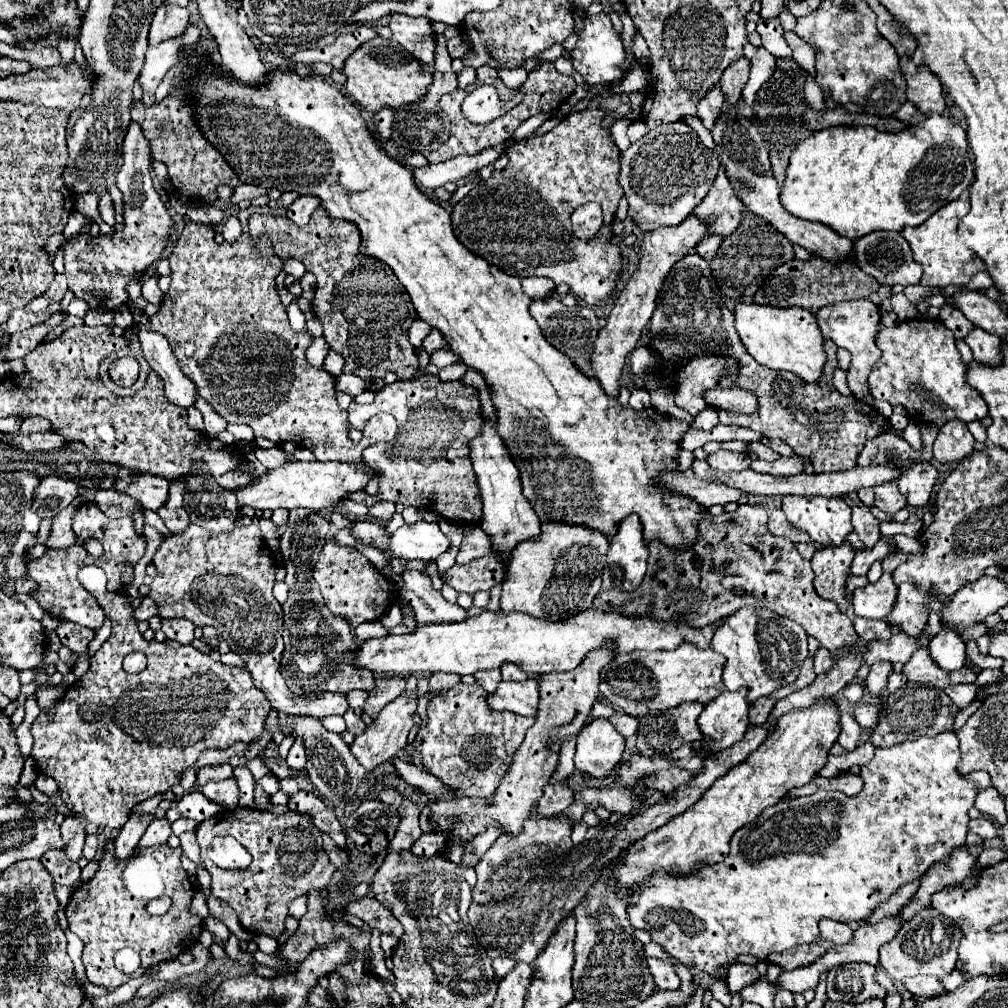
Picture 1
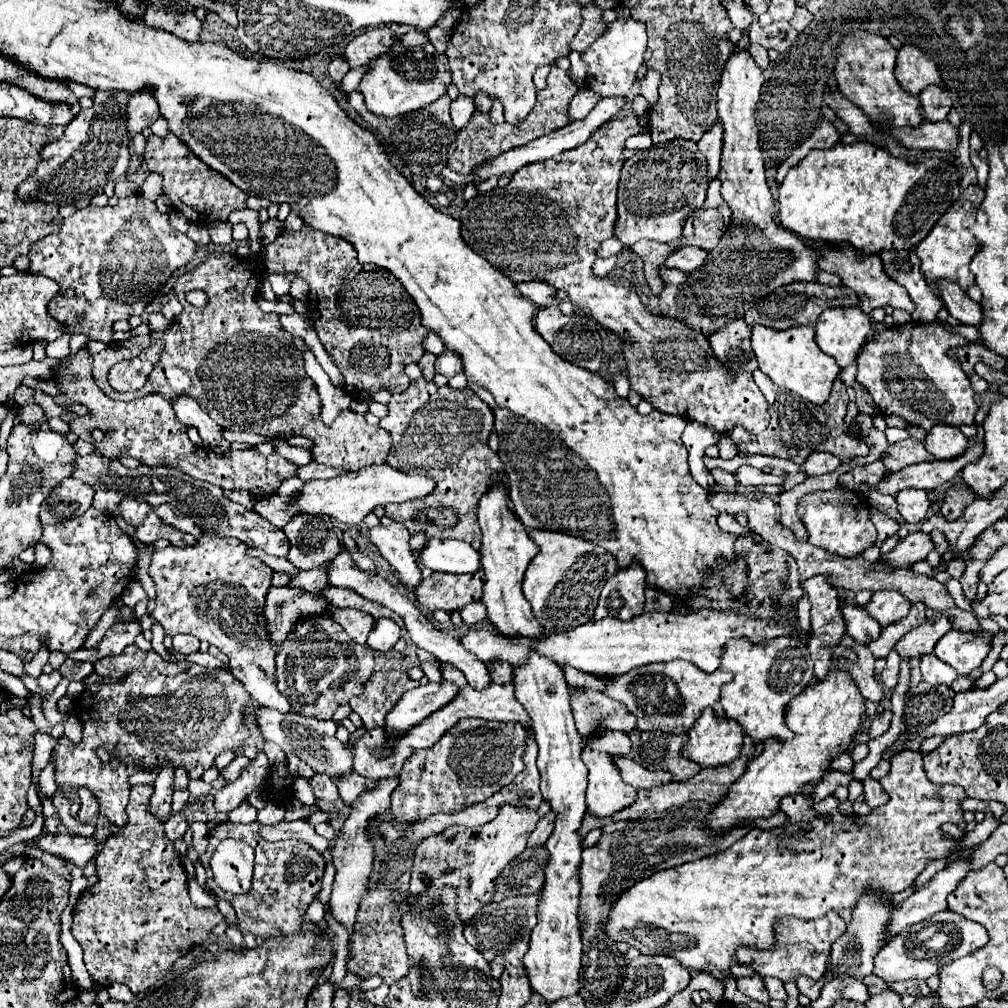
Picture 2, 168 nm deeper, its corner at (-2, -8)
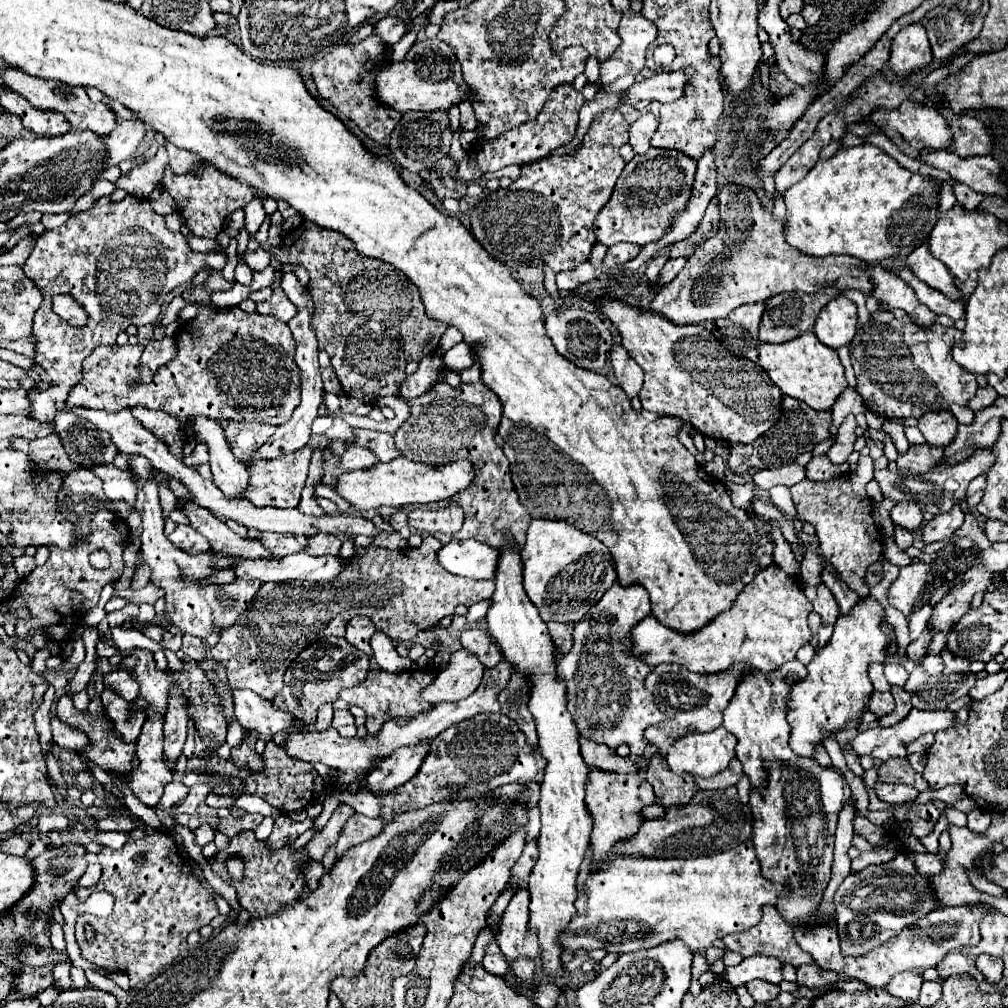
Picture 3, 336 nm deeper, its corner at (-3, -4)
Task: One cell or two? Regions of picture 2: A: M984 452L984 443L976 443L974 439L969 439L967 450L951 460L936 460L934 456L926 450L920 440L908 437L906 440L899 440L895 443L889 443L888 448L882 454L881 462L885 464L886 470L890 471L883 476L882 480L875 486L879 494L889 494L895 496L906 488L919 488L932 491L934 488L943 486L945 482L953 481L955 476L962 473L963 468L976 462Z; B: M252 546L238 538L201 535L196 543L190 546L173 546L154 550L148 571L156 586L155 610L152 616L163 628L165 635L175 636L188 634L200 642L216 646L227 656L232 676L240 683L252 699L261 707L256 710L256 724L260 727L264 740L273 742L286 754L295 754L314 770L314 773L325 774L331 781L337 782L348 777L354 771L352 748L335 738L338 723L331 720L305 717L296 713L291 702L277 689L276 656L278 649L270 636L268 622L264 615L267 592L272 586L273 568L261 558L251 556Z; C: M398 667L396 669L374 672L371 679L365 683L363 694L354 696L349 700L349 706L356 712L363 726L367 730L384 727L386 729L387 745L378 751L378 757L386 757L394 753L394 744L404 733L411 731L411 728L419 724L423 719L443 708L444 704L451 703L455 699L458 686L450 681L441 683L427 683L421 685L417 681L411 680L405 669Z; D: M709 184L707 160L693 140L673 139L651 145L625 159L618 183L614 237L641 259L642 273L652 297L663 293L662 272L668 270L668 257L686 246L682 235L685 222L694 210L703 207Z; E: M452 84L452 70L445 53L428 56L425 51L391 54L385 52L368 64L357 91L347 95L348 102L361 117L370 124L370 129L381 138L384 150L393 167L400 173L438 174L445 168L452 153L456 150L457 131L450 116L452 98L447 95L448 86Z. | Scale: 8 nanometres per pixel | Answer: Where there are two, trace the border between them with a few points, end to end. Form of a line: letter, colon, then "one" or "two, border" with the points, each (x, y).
A: two, border (933, 459), (914, 463), (890, 472)
B: two, border (261, 707), (278, 709), (295, 713)
C: two, border (419, 685), (409, 689), (394, 704), (384, 718), (384, 726)
D: two, border (681, 235), (673, 241), (667, 242), (646, 238), (638, 239), (628, 247)
E: two, border (357, 91), (363, 98), (364, 106), (379, 116), (399, 115), (422, 108), (445, 93)

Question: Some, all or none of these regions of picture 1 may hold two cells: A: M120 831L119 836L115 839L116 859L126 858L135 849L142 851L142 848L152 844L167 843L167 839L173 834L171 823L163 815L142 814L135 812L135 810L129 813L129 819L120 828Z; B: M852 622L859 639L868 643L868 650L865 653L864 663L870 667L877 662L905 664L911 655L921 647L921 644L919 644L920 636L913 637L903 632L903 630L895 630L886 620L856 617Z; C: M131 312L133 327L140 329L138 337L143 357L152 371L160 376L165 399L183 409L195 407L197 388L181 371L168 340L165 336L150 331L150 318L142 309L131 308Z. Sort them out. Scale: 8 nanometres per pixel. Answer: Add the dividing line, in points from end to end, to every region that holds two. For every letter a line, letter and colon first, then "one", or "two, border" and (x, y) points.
A: two, border (157, 816), (147, 826), (139, 839), (138, 848)
B: two, border (893, 628), (887, 639), (875, 639), (868, 643)
C: one

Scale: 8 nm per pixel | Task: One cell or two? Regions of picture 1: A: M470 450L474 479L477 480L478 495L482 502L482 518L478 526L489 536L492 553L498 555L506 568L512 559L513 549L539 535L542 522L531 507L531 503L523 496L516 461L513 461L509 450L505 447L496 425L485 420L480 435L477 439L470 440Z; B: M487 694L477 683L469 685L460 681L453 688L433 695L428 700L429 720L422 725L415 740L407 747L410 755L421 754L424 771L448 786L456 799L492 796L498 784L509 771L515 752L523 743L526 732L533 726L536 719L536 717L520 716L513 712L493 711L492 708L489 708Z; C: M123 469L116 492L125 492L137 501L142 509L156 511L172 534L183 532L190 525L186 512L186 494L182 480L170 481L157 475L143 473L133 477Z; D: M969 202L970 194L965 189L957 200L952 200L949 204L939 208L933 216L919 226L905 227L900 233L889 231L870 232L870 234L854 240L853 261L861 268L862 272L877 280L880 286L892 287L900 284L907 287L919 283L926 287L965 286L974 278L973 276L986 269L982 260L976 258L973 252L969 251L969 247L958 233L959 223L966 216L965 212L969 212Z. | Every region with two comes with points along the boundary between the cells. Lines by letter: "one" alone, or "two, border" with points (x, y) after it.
A: one
B: one
C: two, border (170, 481), (166, 501), (155, 510)
D: two, border (899, 233), (909, 244), (913, 258), (922, 267), (920, 282)

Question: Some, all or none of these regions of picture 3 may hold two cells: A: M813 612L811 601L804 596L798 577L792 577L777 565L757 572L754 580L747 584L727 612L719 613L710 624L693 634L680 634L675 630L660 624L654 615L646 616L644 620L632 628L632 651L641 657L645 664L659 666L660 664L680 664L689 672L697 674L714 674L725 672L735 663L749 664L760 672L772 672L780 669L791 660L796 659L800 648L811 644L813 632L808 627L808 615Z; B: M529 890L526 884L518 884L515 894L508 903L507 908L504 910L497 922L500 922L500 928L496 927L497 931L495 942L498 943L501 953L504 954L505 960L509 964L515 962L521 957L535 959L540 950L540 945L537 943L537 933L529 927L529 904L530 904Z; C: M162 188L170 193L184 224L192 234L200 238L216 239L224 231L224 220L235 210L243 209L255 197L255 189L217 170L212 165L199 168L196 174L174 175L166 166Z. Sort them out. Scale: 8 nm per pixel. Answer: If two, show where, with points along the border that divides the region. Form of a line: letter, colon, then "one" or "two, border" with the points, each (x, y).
A: one
B: one
C: one

